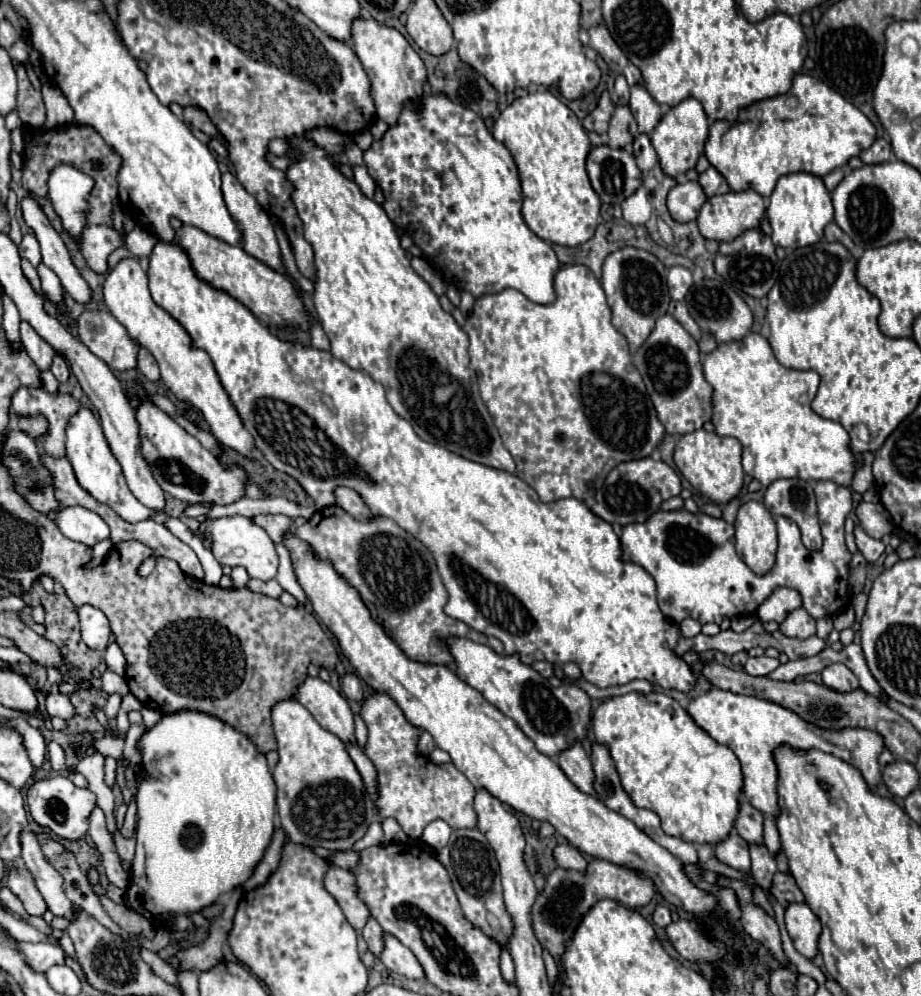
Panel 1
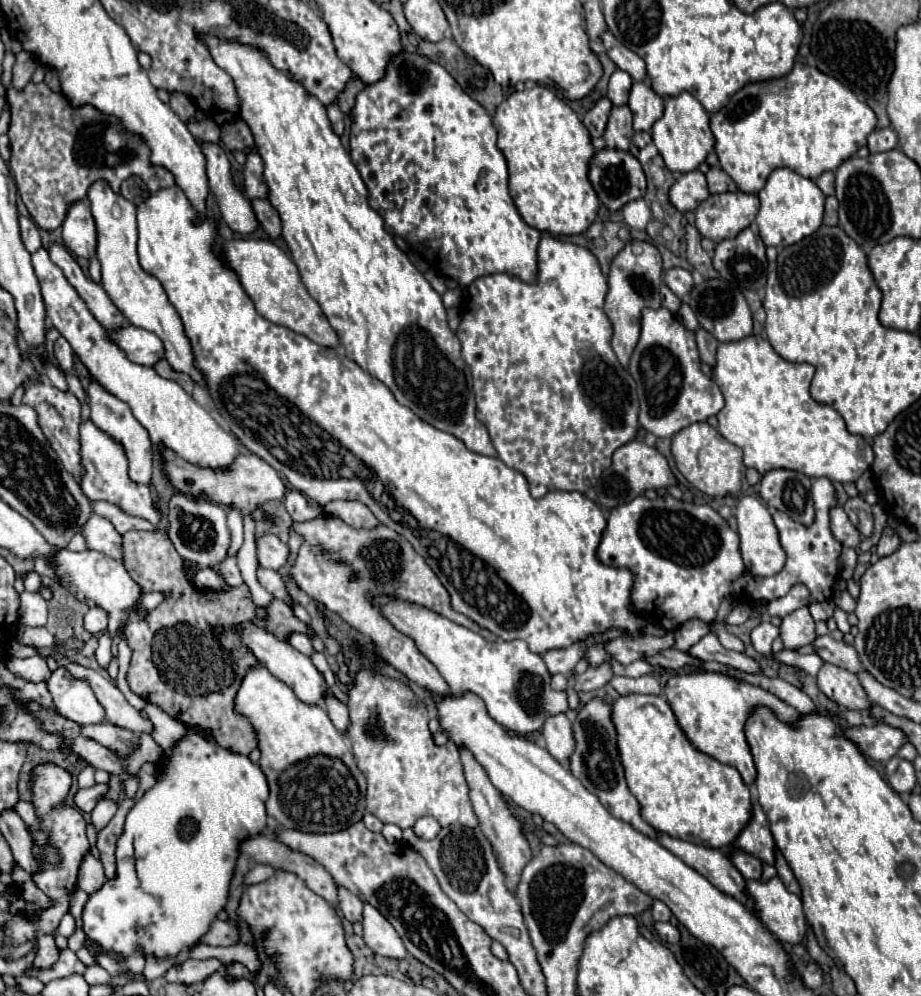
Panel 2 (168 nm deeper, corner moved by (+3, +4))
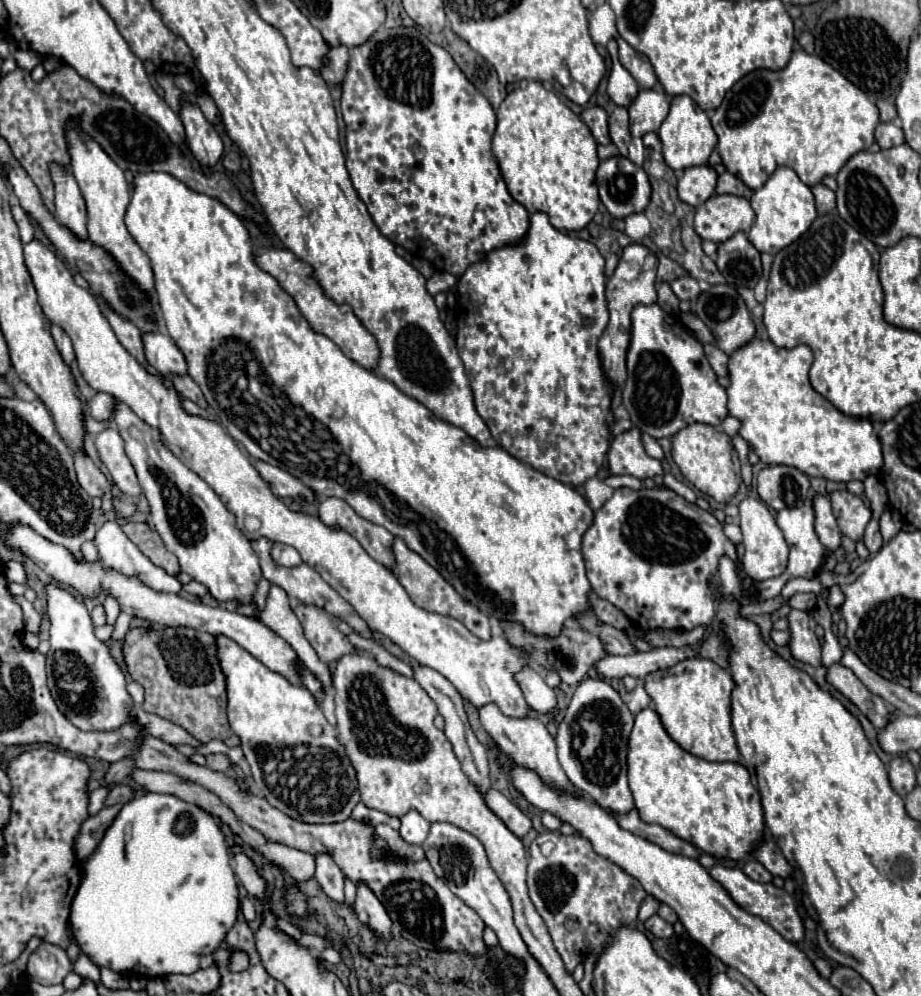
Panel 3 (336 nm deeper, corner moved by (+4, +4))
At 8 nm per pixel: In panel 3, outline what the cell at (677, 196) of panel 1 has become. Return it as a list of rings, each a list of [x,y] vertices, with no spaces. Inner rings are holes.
[[[697,165],[685,169],[685,175],[679,179],[677,193],[681,201],[697,207],[711,195],[715,195],[715,187],[717,187],[715,169],[711,165]]]

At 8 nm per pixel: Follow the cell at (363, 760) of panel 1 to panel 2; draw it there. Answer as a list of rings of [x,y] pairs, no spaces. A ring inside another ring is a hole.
[[[328,697],[326,699],[326,711],[330,721],[334,723],[334,727],[340,733],[346,733],[350,727],[350,717],[348,717],[348,707],[344,703],[340,703],[336,697]]]

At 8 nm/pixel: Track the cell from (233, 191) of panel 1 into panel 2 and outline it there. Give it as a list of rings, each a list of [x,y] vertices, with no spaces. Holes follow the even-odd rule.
[[[212,143],[202,145],[202,151],[206,155],[208,185],[210,191],[216,195],[224,223],[236,233],[242,235],[254,233],[260,227],[260,223],[256,219],[250,199],[246,199],[244,193],[240,193],[232,181],[226,151],[220,145],[212,145]]]

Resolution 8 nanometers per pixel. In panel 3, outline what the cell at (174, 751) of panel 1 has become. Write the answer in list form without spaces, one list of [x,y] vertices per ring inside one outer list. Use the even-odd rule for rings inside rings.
[[[145,793],[141,797],[135,797],[127,805],[123,805],[123,809],[117,813],[117,817],[113,819],[113,823],[105,831],[105,835],[103,835],[101,843],[97,845],[97,849],[87,859],[81,861],[81,869],[83,869],[81,883],[79,883],[79,889],[77,889],[75,897],[73,897],[71,915],[69,915],[69,925],[71,925],[73,937],[75,937],[81,953],[85,953],[97,967],[107,967],[107,969],[111,969],[115,973],[121,973],[125,977],[129,977],[133,973],[143,975],[147,979],[151,979],[151,977],[163,977],[163,975],[171,975],[171,973],[191,975],[191,973],[195,973],[199,969],[201,957],[211,955],[225,941],[229,929],[237,921],[237,913],[239,913],[239,889],[237,889],[235,873],[233,873],[231,865],[227,863],[225,837],[223,837],[217,821],[209,813],[205,813],[197,805],[181,801],[175,795]]]

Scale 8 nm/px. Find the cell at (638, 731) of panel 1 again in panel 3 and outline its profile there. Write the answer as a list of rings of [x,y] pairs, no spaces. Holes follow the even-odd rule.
[[[647,707],[635,715],[635,727],[629,741],[629,785],[635,797],[635,805],[645,823],[657,823],[673,835],[689,841],[699,851],[713,855],[715,859],[745,861],[763,841],[765,821],[759,791],[751,783],[751,775],[741,763],[711,763],[699,759],[681,749],[663,729],[659,715]]]

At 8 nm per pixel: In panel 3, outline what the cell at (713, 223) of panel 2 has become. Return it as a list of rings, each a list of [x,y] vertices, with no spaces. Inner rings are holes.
[[[713,195],[697,207],[694,229],[701,239],[723,243],[737,231],[747,233],[755,221],[755,213],[745,197]]]

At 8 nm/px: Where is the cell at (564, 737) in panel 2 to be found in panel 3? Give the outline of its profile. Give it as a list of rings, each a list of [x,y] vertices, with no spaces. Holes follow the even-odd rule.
[[[525,665],[515,675],[515,681],[525,695],[525,701],[537,713],[553,713],[557,709],[557,699],[555,699],[553,689],[545,683],[543,675],[539,671],[535,671],[531,665]]]

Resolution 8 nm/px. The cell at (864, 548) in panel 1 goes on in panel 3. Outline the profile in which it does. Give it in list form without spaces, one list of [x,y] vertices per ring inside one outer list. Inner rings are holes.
[[[813,495],[813,511],[815,511],[815,533],[819,541],[829,549],[839,549],[841,533],[837,521],[831,511],[831,503],[825,495]]]

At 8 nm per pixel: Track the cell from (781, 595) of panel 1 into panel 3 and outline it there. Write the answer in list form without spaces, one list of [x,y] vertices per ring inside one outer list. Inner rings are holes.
[[[795,593],[789,599],[789,607],[791,609],[801,609],[801,611],[813,611],[817,603],[817,595],[815,593]]]

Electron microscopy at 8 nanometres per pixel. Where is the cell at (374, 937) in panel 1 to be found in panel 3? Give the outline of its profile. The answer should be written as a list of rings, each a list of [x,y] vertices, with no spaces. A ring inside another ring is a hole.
[[[327,853],[315,855],[315,879],[323,887],[323,891],[337,903],[343,903],[343,873]]]

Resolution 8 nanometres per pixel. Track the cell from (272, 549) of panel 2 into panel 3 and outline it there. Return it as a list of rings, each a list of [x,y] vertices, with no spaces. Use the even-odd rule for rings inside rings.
[[[275,543],[273,545],[273,559],[279,563],[279,565],[285,565],[285,567],[297,567],[303,563],[303,559],[299,557],[299,553],[285,545],[285,543]]]

